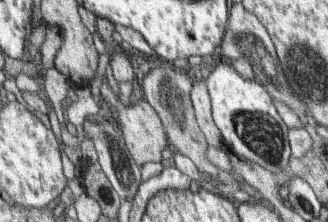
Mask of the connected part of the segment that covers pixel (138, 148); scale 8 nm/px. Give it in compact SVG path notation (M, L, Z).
M106 74L102 76L102 85L100 92L104 100L111 104L112 109L115 112L116 123L121 127L123 140L133 160L137 163L137 166L141 169L141 166L145 163L153 162L157 164L163 162L162 153L167 146L171 146L164 125L160 120L158 113L154 110L154 107L150 105L147 100L143 98L141 102L134 105L125 106L116 95L110 85Z

